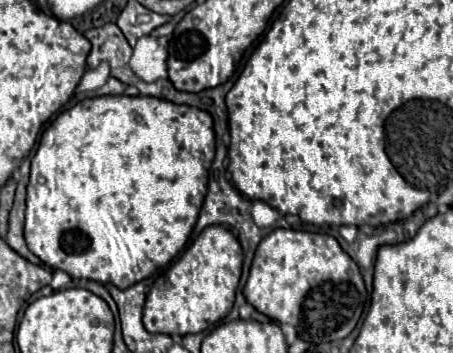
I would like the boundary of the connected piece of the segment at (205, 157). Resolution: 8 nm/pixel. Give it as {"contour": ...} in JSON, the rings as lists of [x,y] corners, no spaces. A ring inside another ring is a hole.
{"contour":[[[95,96],[77,102],[73,108],[61,112],[51,126],[43,132],[39,148],[31,160],[31,180],[27,184],[27,210],[25,210],[25,240],[31,252],[51,268],[59,268],[69,276],[97,280],[101,284],[115,284],[117,288],[129,288],[135,282],[149,278],[159,268],[167,266],[179,250],[187,244],[187,238],[197,222],[205,192],[207,174],[215,156],[215,132],[209,112],[187,104],[175,104],[153,96]]]}

